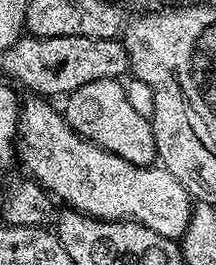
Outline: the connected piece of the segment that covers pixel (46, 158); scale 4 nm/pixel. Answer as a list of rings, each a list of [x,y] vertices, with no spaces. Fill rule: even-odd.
[[[28,96],[22,102],[20,112],[20,128],[18,131],[18,158],[24,161],[27,172],[52,196],[53,199],[64,201],[65,207],[79,210],[102,222],[123,222],[131,220],[158,232],[173,240],[183,238],[190,224],[190,216],[194,205],[193,195],[179,180],[159,164],[135,166],[130,160],[122,160],[114,152],[102,148],[96,142],[86,140],[65,120],[63,113],[51,106],[44,96]]]

